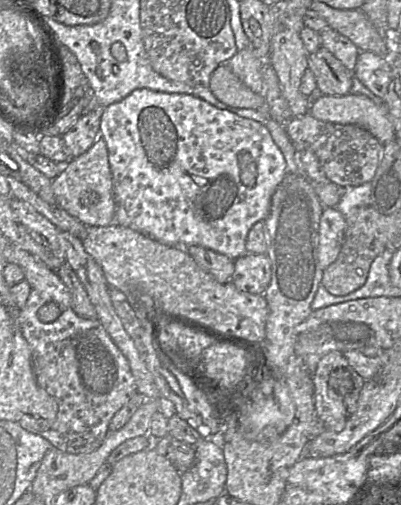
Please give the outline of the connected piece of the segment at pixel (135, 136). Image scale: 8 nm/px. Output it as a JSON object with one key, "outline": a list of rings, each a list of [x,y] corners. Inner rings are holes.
{"outline":[[[136,89],[121,101],[102,109],[100,135],[105,140],[108,149],[108,160],[112,173],[115,202],[115,223],[148,235],[149,237],[169,246],[180,246],[187,250],[191,245],[198,245],[226,255],[232,260],[247,253],[245,243],[249,230],[256,222],[264,220],[267,217],[270,209],[271,197],[279,183],[289,171],[283,153],[275,144],[265,124],[243,118],[227,110],[219,109],[190,94],[165,93],[150,89]],[[240,152],[247,152],[250,154],[256,164],[257,178],[253,186],[247,186],[243,184],[241,180],[241,169],[237,159]]]}

